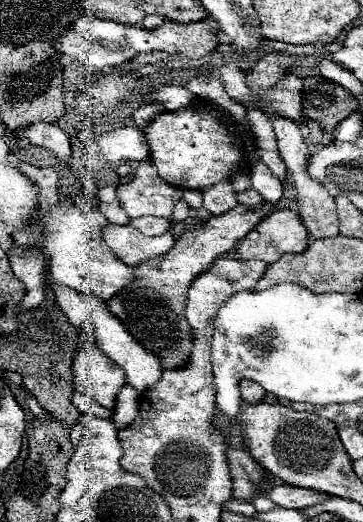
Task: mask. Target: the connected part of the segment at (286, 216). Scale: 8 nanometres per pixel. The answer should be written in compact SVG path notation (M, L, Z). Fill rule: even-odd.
M274 210L238 242L236 252L242 260L278 262L284 254L302 252L308 246L308 234L300 216L292 210Z

